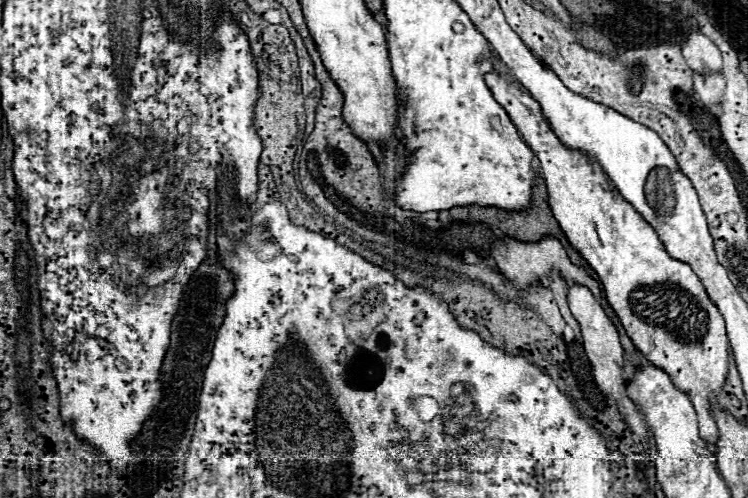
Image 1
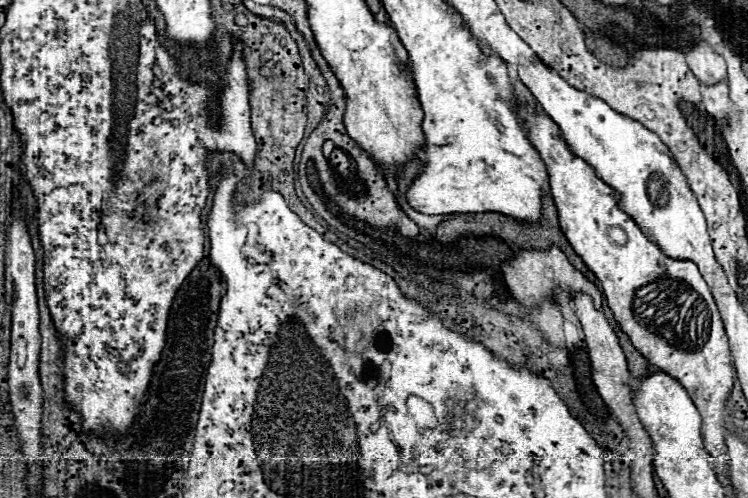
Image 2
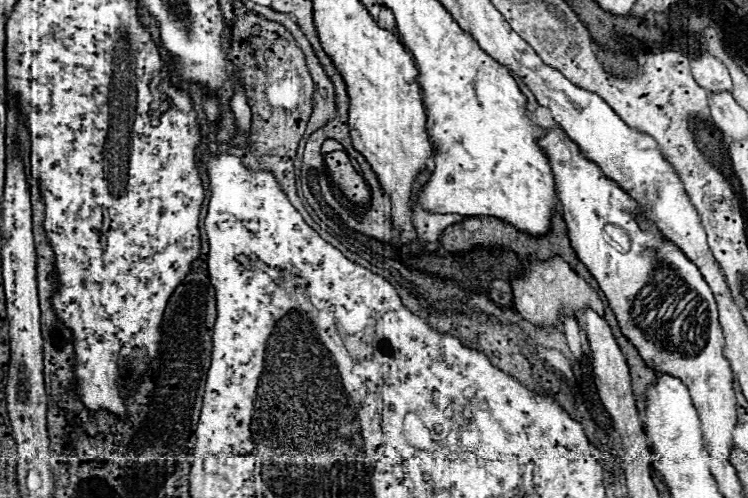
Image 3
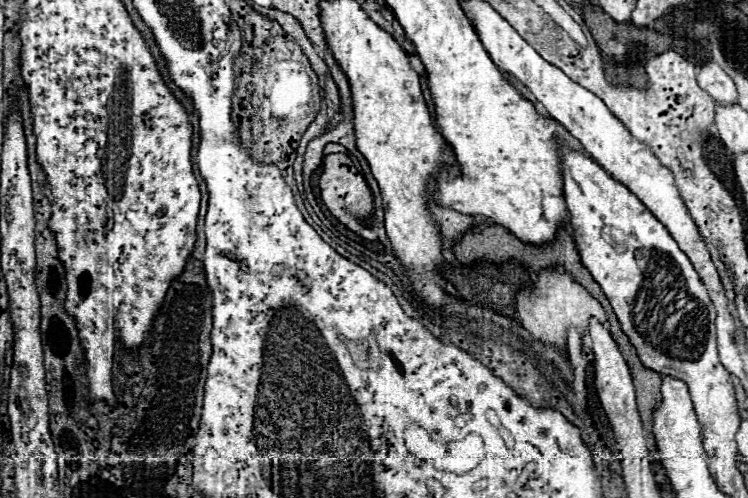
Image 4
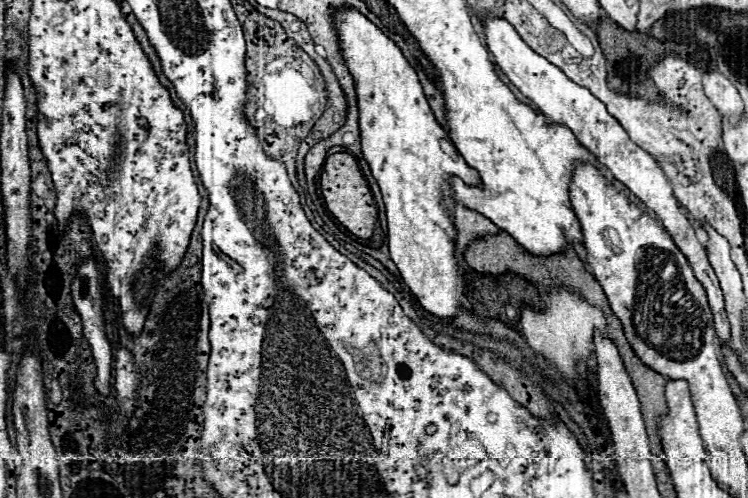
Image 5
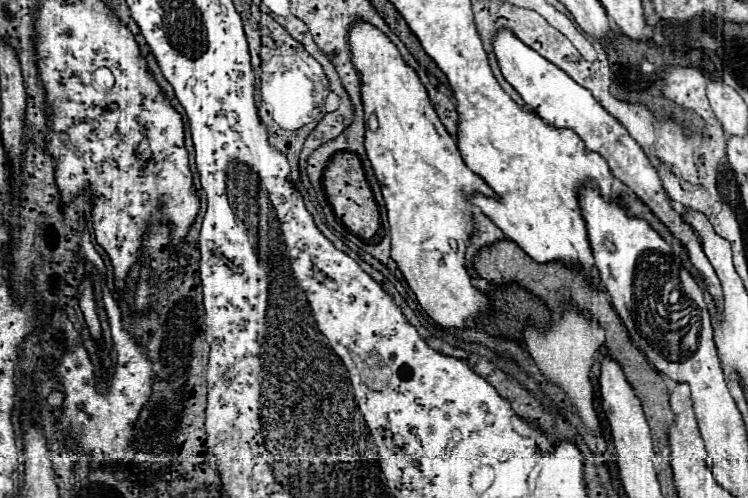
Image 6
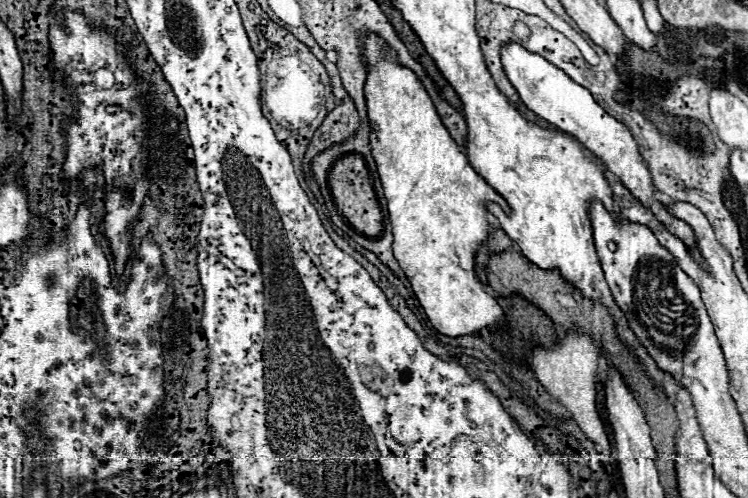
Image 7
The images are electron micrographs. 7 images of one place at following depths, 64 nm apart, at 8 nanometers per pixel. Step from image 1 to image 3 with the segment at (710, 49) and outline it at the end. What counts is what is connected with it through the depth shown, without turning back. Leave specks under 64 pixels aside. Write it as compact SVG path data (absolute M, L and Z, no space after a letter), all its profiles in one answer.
M702 54L692 60L692 74L708 92L732 92L732 80L726 66L710 54Z

